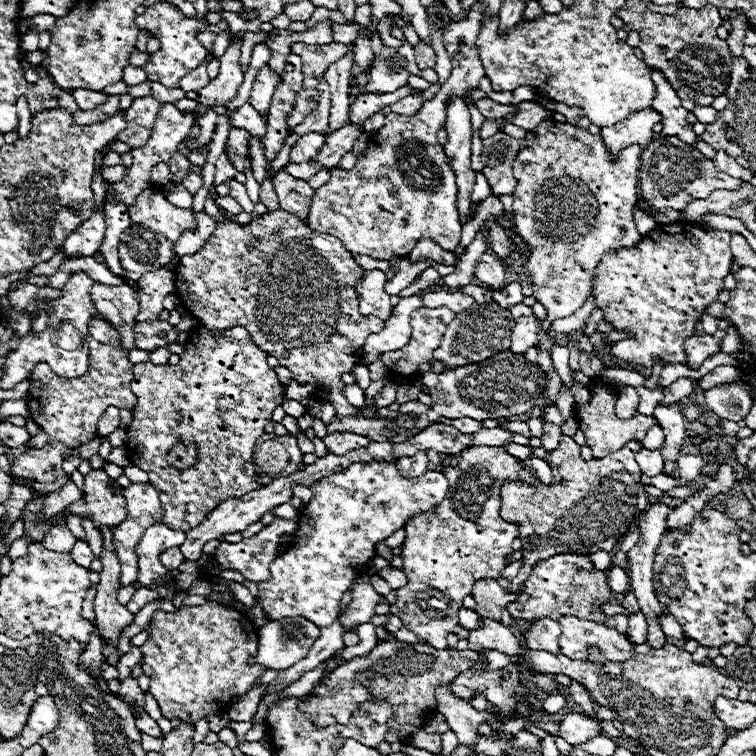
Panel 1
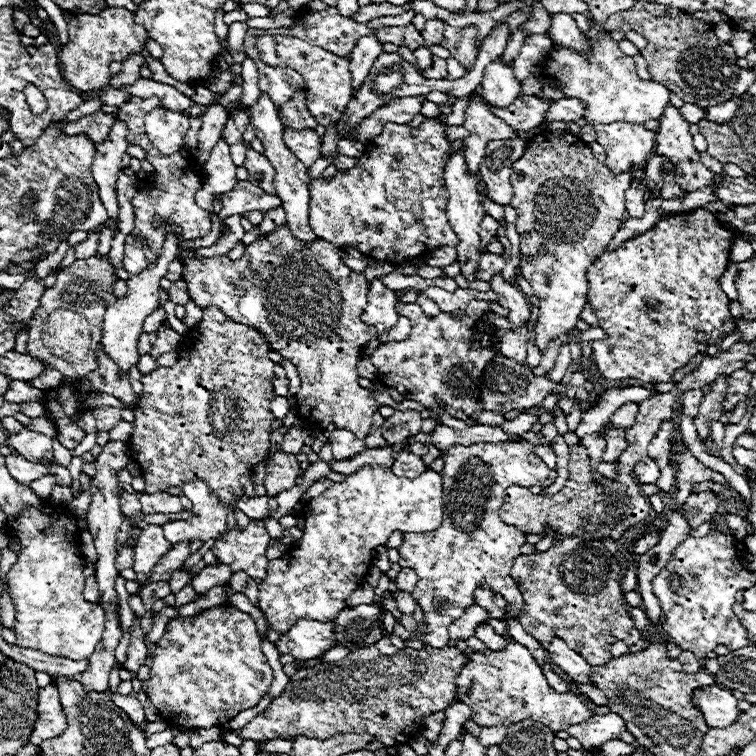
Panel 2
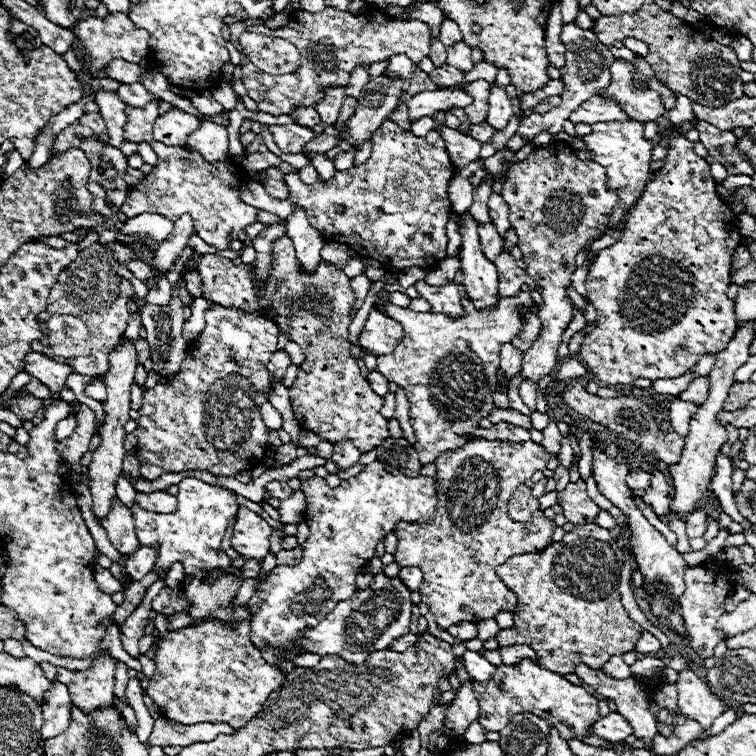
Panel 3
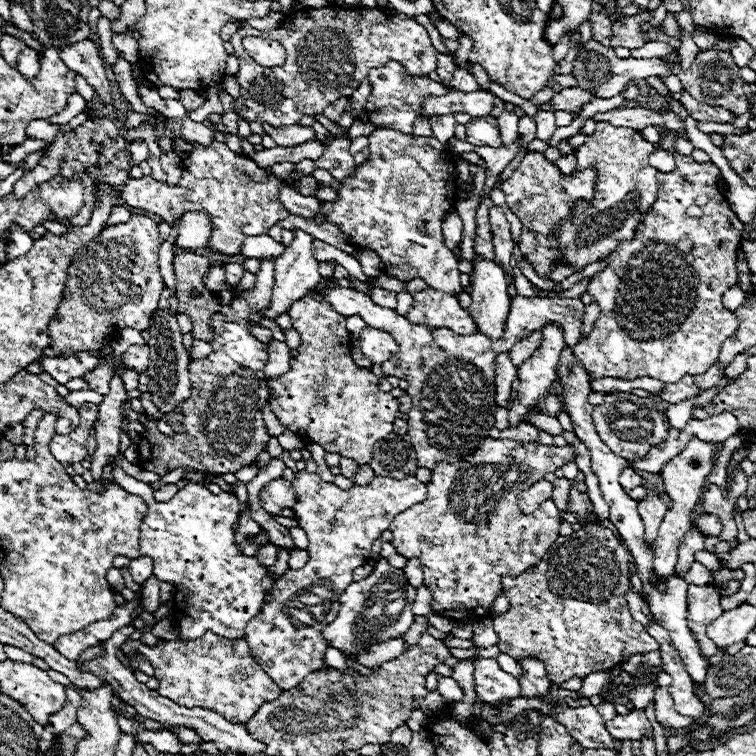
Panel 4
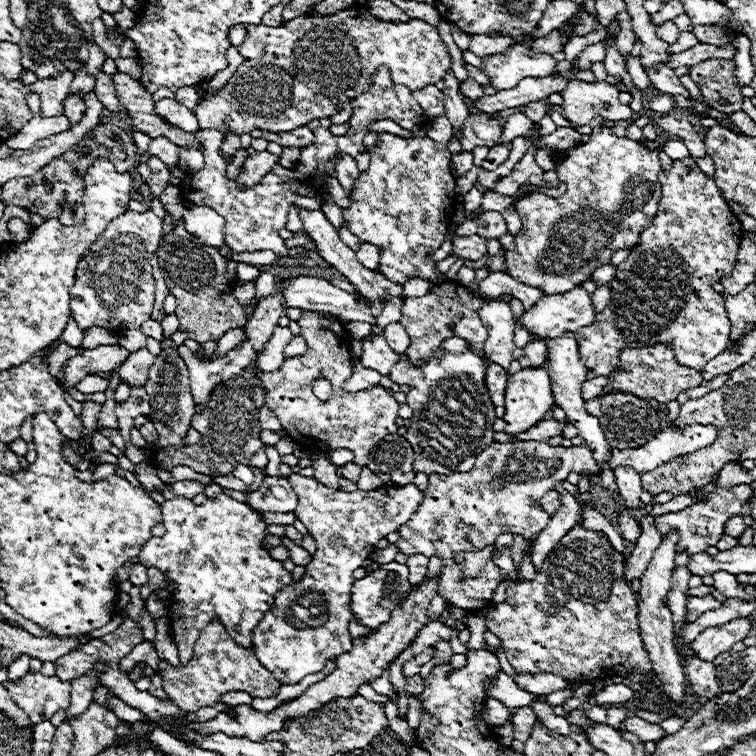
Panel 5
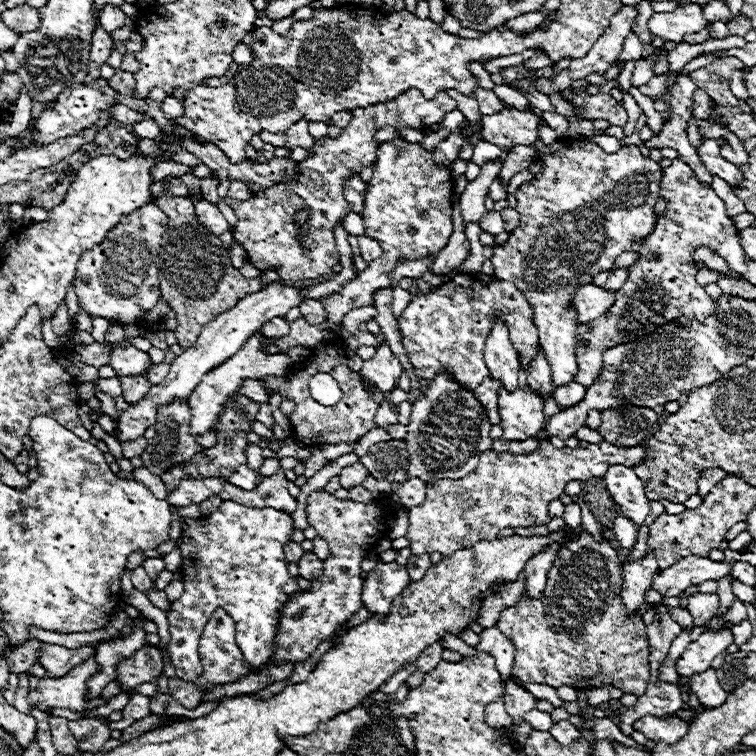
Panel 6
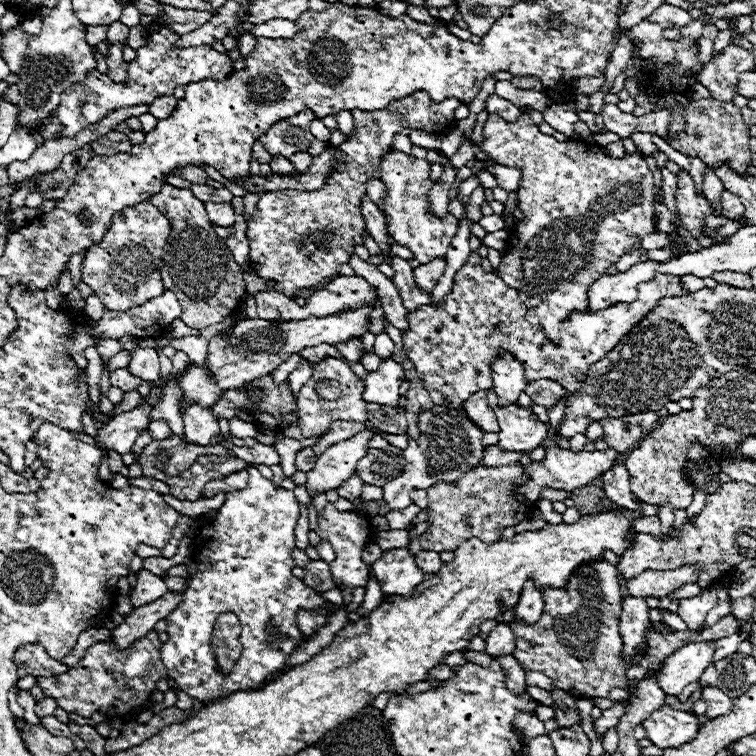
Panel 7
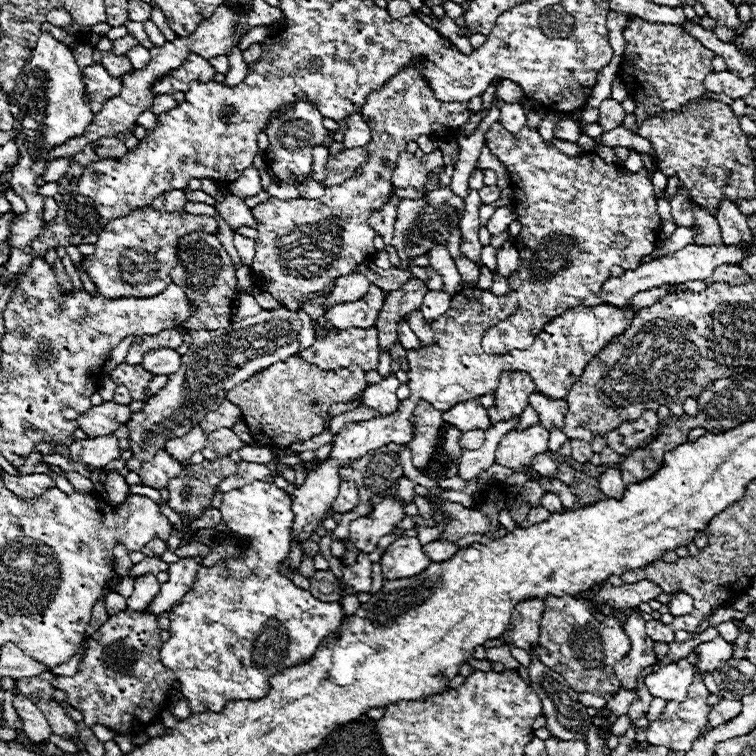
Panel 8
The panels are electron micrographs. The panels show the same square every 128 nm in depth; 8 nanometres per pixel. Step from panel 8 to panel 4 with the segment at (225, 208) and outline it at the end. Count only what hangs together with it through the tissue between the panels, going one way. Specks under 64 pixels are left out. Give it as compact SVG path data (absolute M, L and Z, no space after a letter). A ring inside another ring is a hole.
M186 212L178 224L176 248L180 250L198 250L208 246L208 238L212 236L212 222L206 212Z

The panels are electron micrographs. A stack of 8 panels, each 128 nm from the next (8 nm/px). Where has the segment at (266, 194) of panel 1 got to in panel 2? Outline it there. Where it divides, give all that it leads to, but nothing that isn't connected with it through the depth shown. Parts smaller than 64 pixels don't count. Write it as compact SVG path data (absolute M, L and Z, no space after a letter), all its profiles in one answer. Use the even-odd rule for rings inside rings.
M272 208L272 210L264 210L264 220L260 224L260 232L266 234L266 232L272 232L276 226L280 226L282 222L286 222L284 218L284 208Z

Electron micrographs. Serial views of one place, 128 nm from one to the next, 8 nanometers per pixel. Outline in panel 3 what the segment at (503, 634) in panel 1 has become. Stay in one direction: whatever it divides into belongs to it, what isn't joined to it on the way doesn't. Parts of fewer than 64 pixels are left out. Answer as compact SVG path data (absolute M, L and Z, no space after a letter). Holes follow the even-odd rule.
M526 658L514 666L500 664L490 680L478 682L472 680L472 690L480 706L478 724L488 732L500 732L510 724L512 716L520 712L532 712L546 720L550 726L556 726L564 740L578 738L580 734L588 736L588 728L600 718L598 700L586 692L582 686L570 684L564 676L540 668L534 660Z

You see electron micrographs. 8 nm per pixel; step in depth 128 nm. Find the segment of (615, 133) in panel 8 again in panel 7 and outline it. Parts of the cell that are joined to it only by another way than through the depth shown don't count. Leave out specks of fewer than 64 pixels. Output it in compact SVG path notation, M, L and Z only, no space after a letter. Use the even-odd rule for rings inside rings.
M636 132L636 134L630 134L630 138L634 140L634 144L640 148L640 152L642 152L644 156L651 156L654 150L658 150L658 148L652 144L652 134Z

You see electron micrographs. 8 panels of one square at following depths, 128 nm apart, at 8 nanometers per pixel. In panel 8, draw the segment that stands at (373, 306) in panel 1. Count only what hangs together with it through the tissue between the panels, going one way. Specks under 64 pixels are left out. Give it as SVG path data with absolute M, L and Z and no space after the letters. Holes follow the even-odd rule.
M392 372L388 378L382 378L378 384L368 384L368 388L364 390L364 396L362 396L362 404L376 408L380 414L392 414L398 410L398 404L400 404L398 396L396 396L398 386L400 386L400 382L398 382L396 374Z

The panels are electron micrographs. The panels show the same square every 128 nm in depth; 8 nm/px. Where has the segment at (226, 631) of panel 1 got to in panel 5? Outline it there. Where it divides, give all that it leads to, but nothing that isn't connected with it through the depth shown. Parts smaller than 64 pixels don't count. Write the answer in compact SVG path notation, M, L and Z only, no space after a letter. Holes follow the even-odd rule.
M220 622L208 624L198 642L194 644L194 656L188 664L172 666L160 660L160 678L166 696L186 712L198 712L204 706L216 706L226 692L248 692L252 698L272 698L280 690L280 682L268 672L254 656L250 648L236 644L220 626Z

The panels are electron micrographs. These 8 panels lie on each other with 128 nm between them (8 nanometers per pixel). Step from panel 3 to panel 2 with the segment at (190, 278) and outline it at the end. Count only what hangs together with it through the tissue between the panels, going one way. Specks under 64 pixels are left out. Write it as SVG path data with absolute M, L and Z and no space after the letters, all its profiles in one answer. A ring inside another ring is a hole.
M189 300L189 302L185 305L185 310L186 314L184 318L182 318L182 322L184 322L186 326L192 328L194 324L198 324L198 322L202 319L202 309L196 306L192 300Z

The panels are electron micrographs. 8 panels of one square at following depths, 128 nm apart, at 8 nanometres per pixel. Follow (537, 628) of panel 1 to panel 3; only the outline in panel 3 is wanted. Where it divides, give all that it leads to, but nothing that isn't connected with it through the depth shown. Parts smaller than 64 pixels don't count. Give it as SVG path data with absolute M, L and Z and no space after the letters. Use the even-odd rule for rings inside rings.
M578 664L574 668L574 674L604 698L614 700L618 706L618 714L632 724L632 730L638 738L650 742L658 734L656 720L648 710L648 692L644 684L640 684L634 678L628 680L612 678L602 670L588 668L586 664Z

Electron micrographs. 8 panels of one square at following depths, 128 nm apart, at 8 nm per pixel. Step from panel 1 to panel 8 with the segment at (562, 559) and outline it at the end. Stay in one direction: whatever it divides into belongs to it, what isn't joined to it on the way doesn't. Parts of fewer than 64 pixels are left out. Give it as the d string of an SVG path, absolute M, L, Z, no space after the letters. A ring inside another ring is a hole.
M546 596L546 610L540 624L538 646L532 650L538 660L562 674L574 692L604 694L620 690L620 680L614 674L614 664L622 660L630 650L630 640L624 636L622 622L612 616L604 616L584 596Z

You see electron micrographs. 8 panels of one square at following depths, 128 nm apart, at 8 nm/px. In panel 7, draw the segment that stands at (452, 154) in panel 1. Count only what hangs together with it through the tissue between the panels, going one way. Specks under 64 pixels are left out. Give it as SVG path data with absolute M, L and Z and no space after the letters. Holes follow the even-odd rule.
M504 352L496 358L496 362L492 362L492 378L492 390L498 394L500 406L514 404L528 384L524 380L522 364L510 352Z

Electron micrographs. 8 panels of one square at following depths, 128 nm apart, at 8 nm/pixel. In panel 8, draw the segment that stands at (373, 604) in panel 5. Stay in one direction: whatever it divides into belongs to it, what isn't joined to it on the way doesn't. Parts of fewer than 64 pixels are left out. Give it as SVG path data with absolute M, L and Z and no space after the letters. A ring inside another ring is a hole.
M398 538L386 548L380 564L384 580L400 580L424 572L430 566L430 558L416 538Z

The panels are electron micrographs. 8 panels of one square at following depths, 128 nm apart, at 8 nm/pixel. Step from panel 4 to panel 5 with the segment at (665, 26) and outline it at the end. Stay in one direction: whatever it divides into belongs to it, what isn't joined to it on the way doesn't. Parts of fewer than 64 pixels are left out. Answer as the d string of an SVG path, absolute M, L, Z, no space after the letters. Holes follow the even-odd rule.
M672 20L657 26L656 35L668 44L673 44L678 39L680 30Z

